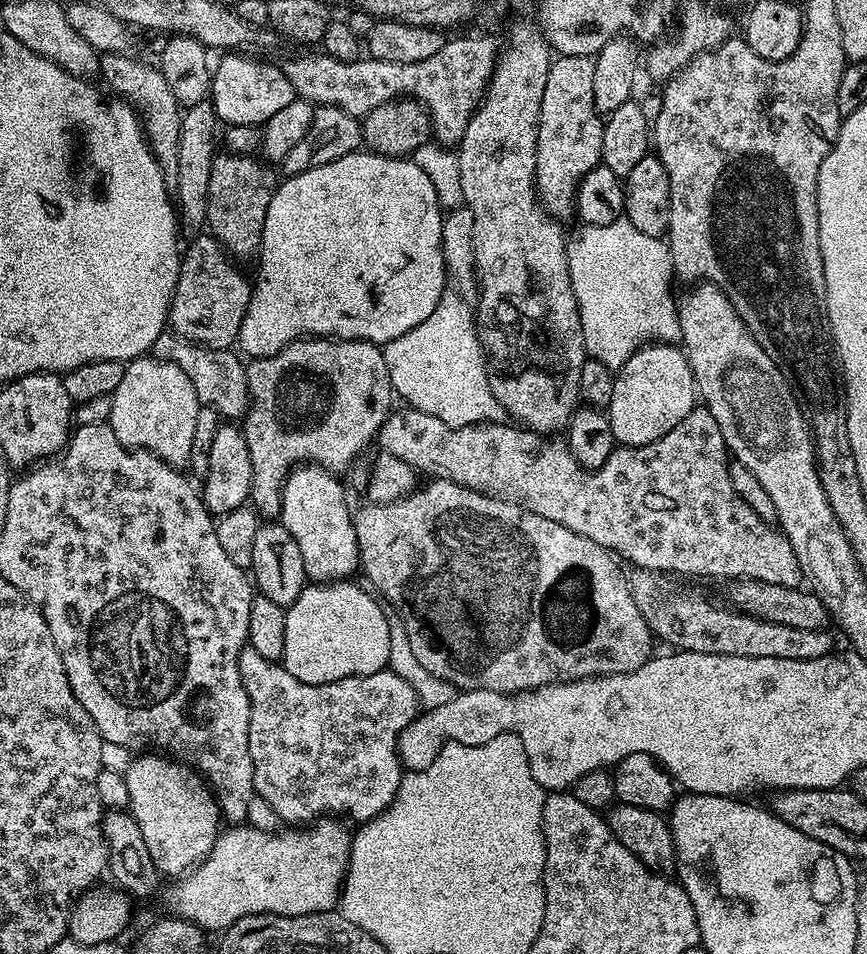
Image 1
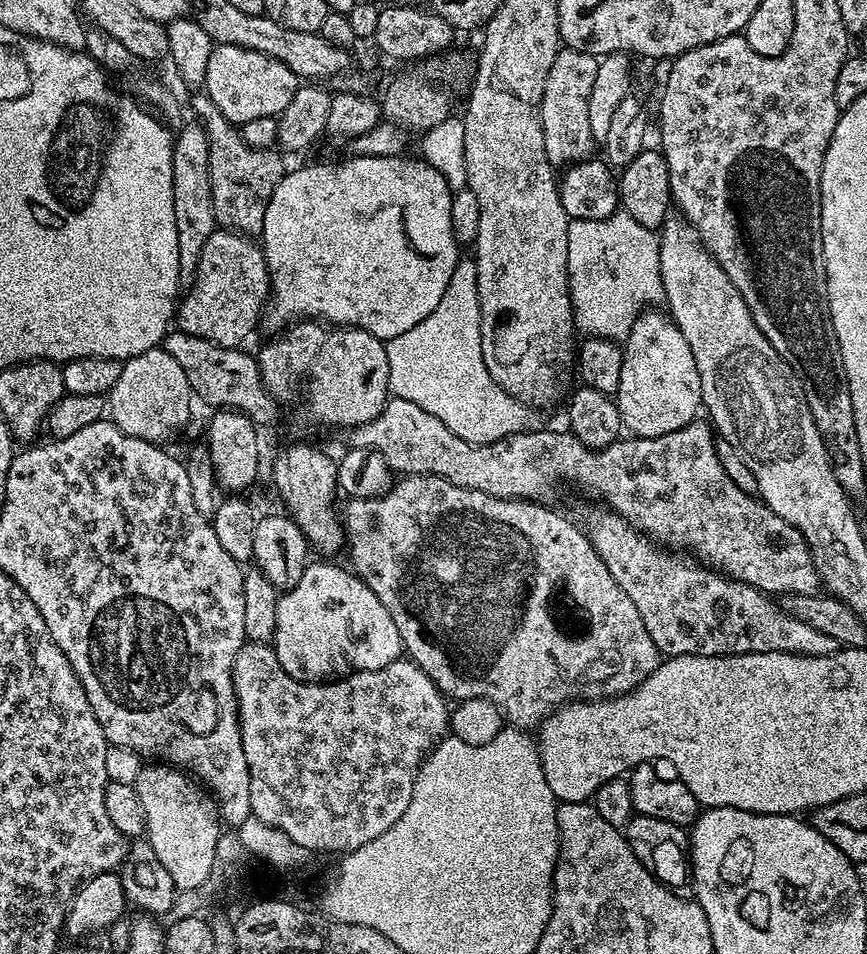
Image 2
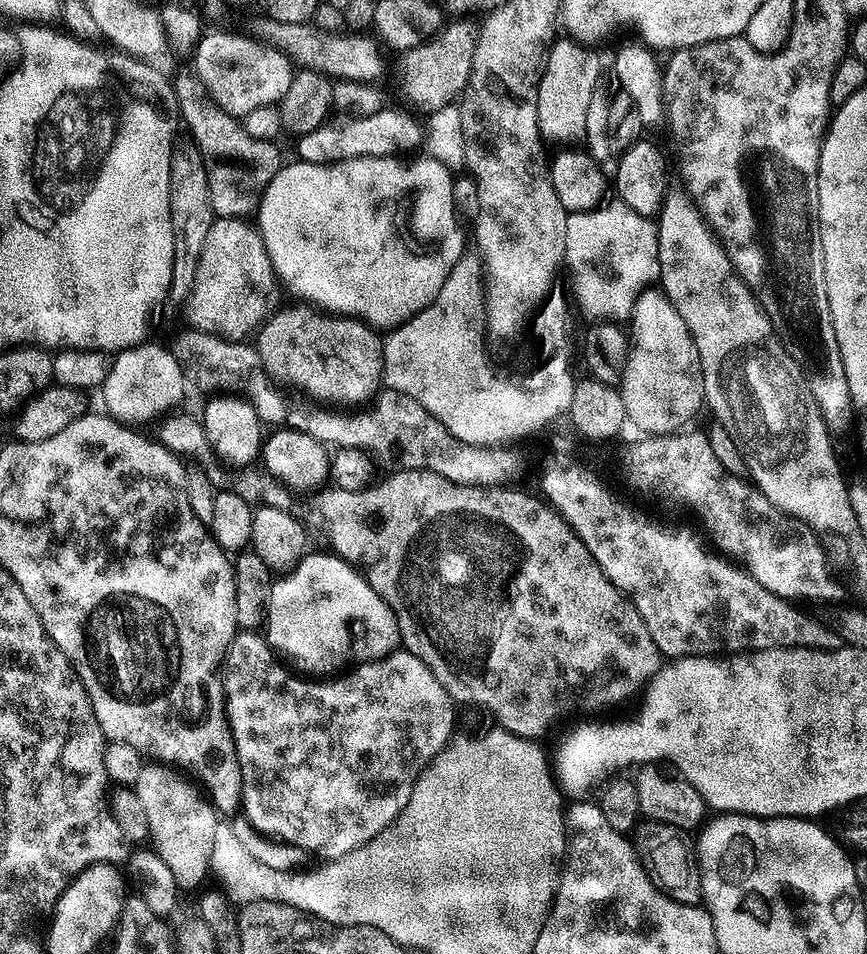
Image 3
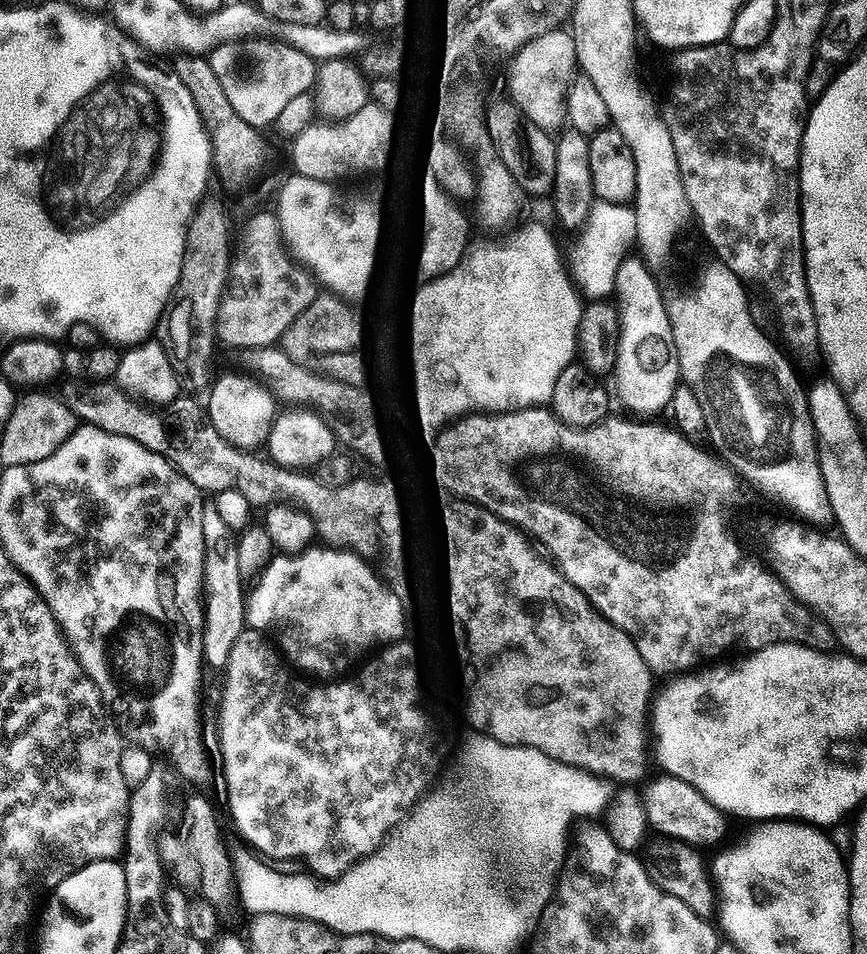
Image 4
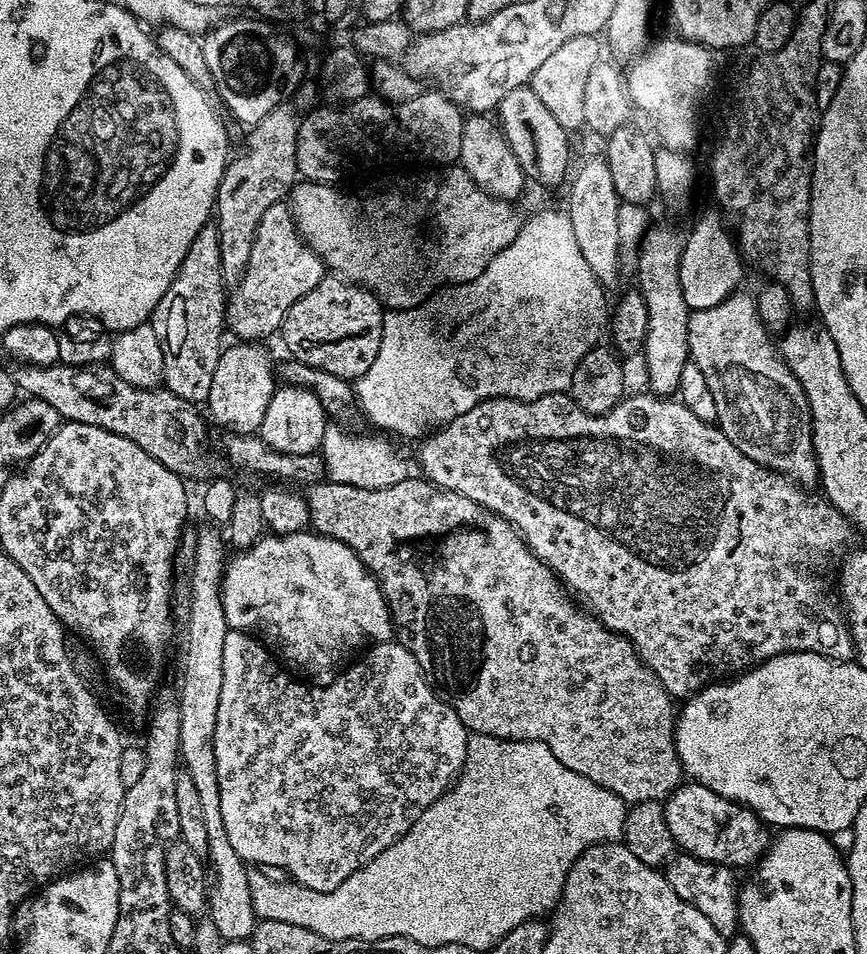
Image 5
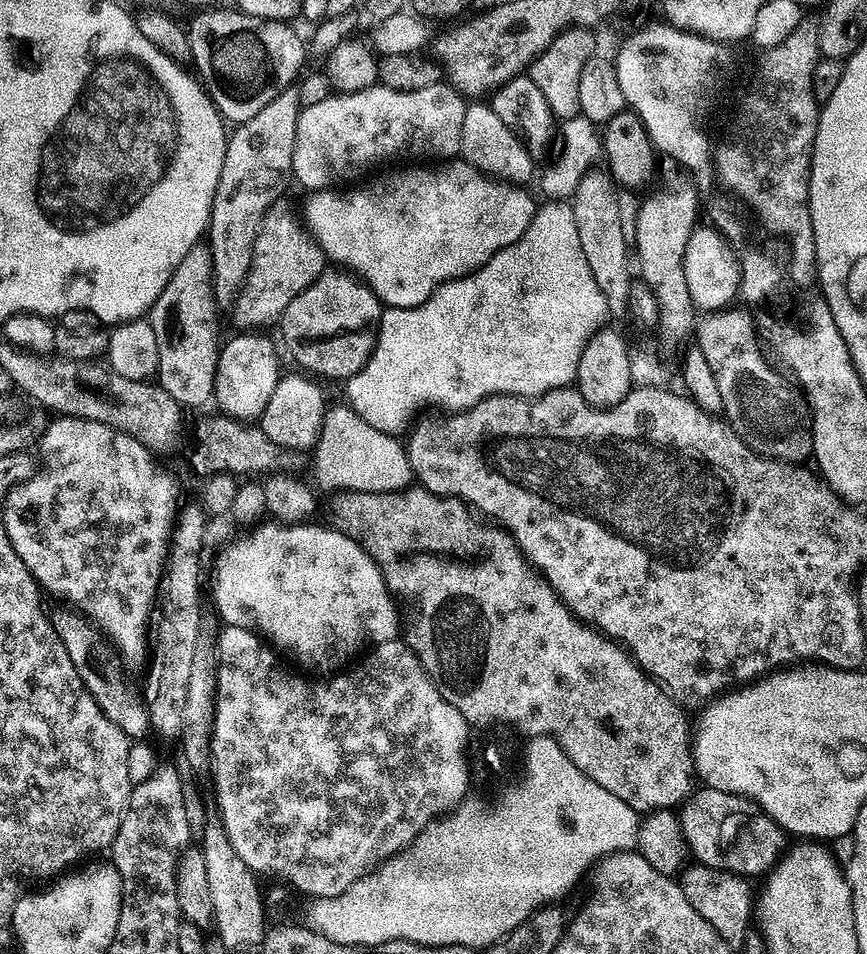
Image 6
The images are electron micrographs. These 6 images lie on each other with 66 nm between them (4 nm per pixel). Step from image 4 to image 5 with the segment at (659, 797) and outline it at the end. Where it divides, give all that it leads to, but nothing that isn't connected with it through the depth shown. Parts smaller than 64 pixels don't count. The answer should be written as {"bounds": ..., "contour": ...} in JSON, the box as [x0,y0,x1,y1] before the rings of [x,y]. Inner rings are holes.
{"bounds":[662,783,770,866],"contour":[[[681,783],[663,804],[662,815],[673,840],[687,855],[697,856],[699,860],[721,866],[729,864],[727,860],[732,864],[751,865],[770,843],[770,836],[760,832],[760,817],[751,808],[737,807],[731,800],[716,796],[712,790],[701,784]],[[728,827],[736,828],[736,848],[720,848],[720,836],[727,834]]]}

